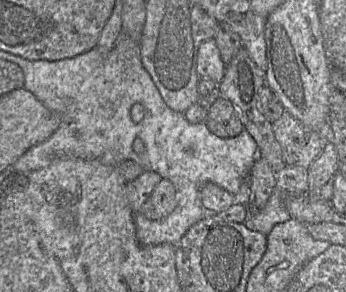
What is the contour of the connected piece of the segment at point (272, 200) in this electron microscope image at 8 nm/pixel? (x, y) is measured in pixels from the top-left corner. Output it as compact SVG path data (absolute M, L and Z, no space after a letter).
M275 188L263 209L258 212L251 212L248 207L248 217L243 222L246 227L250 230L268 235L275 225L292 218L285 208L284 194L286 193Z

